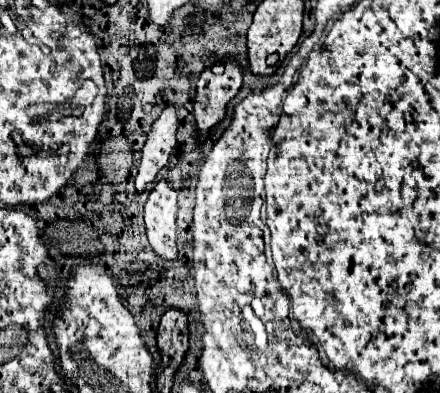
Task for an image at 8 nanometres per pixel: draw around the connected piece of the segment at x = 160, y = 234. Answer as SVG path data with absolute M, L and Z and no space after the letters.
M160 180L144 206L144 224L150 246L164 260L174 260L178 256L176 214L178 190L174 190L168 180Z

